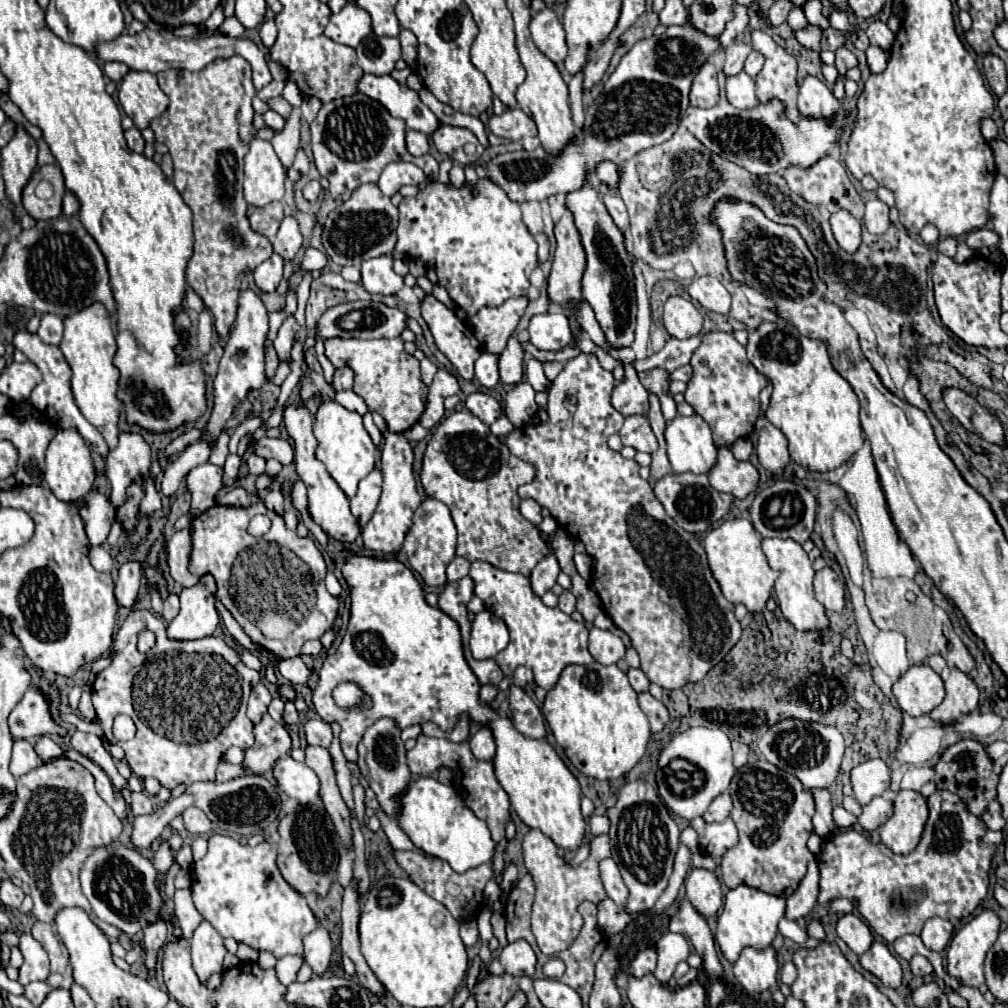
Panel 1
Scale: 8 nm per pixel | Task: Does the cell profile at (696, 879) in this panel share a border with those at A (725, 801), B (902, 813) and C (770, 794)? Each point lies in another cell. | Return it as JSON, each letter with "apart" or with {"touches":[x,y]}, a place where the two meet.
{"A":"apart","B":"apart","C":{"touches":[720,879]}}

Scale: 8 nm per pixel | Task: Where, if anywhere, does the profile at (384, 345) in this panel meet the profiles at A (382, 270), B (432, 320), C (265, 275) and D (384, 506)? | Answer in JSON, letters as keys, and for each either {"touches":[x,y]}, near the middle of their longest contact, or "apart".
{"A":"apart","B":"apart","C":"apart","D":{"touches":[394,432]}}

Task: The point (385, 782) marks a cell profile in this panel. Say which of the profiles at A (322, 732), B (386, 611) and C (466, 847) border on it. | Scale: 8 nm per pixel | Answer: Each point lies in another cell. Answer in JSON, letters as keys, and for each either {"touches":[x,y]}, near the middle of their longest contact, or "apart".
{"A":"apart","B":{"touches":[368,728]},"C":{"touches":[400,798]}}

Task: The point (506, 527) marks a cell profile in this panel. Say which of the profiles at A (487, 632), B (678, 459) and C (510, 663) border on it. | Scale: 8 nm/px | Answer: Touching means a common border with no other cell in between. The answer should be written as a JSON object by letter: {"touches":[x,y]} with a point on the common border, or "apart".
{"A":"apart","B":"apart","C":{"touches":[500,568]}}

